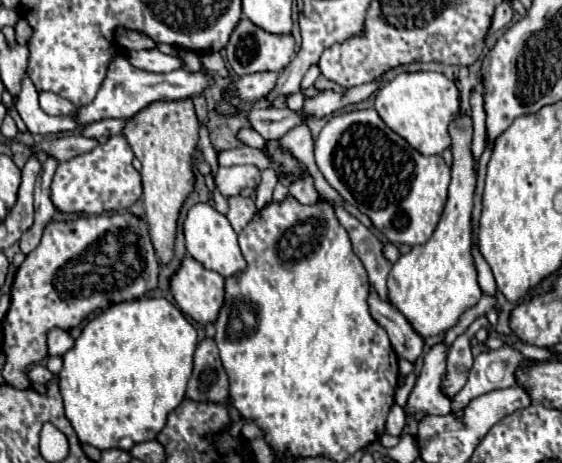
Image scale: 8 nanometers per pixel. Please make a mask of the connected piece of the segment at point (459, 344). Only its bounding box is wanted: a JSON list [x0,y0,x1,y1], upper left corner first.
[442,315,488,401]

